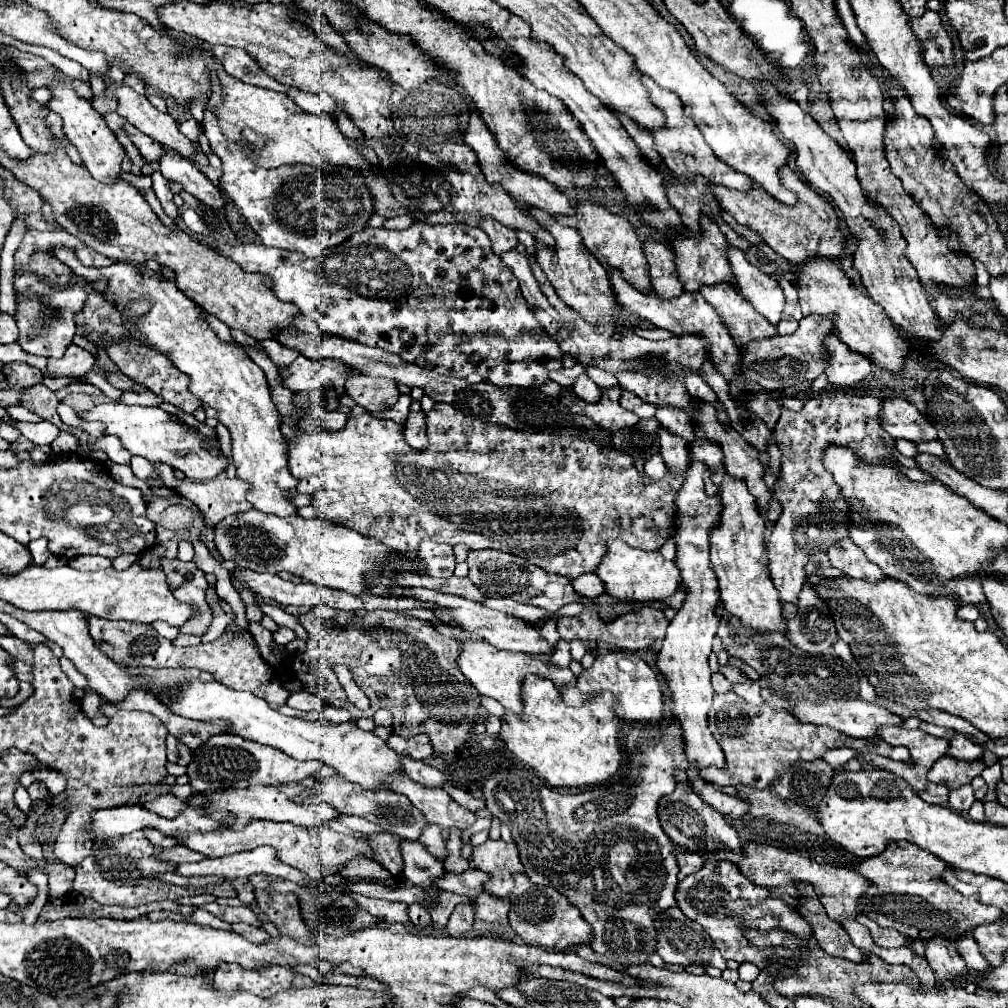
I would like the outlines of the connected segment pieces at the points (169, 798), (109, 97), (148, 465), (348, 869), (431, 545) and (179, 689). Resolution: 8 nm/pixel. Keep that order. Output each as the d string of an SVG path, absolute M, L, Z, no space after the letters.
M159 794L159 796L151 798L151 800L147 800L143 806L145 806L145 810L155 812L155 814L159 814L163 818L173 818L173 816L177 816L177 814L181 814L185 810L185 804L187 802L177 798L175 794Z
M107 88L103 96L97 96L97 98L95 98L93 106L95 106L101 114L105 114L105 112L113 112L113 110L117 108L117 98L115 98L113 92Z
M133 456L133 474L137 478L145 480L145 482L149 482L149 480L161 480L159 474L155 472L155 468L153 468L153 462L149 462L149 460L141 458L141 456Z
M355 856L351 858L341 870L339 874L343 878L353 878L353 880L387 880L391 874L373 858L369 856Z
M423 540L417 550L417 560L425 564L425 572L417 572L419 576L439 576L439 578L453 576L455 556L453 556L453 548L447 544Z
M199 678L179 684L175 688L163 688L155 698L165 704L173 714L185 716L191 720L211 722L223 720L229 734L239 734L245 740L267 744L279 748L295 760L319 760L337 770L349 782L355 782L363 788L377 790L383 788L383 776L389 772L401 772L399 756L373 732L361 730L355 722L333 724L333 722L311 722L303 718L283 716L273 710L265 700L253 696L251 692L231 690L219 682L201 682Z

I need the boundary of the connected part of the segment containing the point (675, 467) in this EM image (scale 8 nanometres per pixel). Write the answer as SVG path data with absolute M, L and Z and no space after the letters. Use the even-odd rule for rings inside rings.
M659 426L655 430L655 436L659 438L659 452L673 472L687 470L687 442L681 436L675 436L665 426Z

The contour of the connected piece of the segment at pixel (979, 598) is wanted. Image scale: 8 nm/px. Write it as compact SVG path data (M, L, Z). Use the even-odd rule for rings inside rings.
M975 578L945 582L945 590L947 594L957 596L963 604L983 604L985 602L981 580L975 580Z

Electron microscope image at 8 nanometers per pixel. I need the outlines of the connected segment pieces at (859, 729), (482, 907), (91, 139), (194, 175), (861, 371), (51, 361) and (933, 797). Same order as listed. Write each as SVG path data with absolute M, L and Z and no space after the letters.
M799 700L799 704L789 712L793 712L797 720L805 720L805 724L825 724L851 738L875 738L879 726L901 726L903 722L903 718L891 714L887 708L881 708L877 704L869 704L863 700L827 700L823 704Z
M487 890L473 896L471 902L473 902L473 914L475 914L473 930L489 930L489 932L499 934L505 940L511 940L515 936L515 932L507 920L509 902L489 894Z
M55 76L53 82L47 84L47 88L49 88L51 94L53 94L47 106L63 118L63 132L65 132L65 136L69 138L69 142L79 150L85 168L87 168L97 180L103 180L103 182L107 182L107 184L113 182L113 180L119 176L121 160L123 160L123 156L125 156L125 150L123 150L123 146L117 142L115 134L107 128L107 124L105 124L105 120L99 116L99 112L97 112L87 100L81 100L81 96L77 96L77 94L73 92L73 84L61 82L61 80Z
M165 148L163 156L159 158L159 170L167 180L179 184L183 190L193 194L203 204L223 212L225 200L221 192L213 186L213 182L205 174L197 170L197 166L191 160L185 160L181 154L173 152L173 148Z
M827 336L825 348L829 348L829 368L825 370L825 376L831 386L853 386L869 376L873 364L847 348L837 336Z
M71 344L63 358L47 358L47 372L51 378L79 378L93 366L93 356L77 344Z
M929 782L919 796L929 804L949 806L949 788L944 785Z

